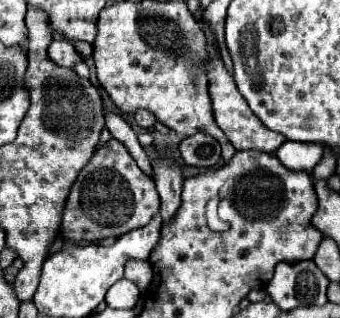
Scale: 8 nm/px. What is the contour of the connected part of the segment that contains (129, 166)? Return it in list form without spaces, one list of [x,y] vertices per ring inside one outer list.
[[[112,139],[108,145],[98,147],[88,165],[74,181],[66,207],[62,211],[60,235],[68,241],[102,241],[106,237],[124,235],[136,227],[144,227],[160,209],[156,185],[140,171],[128,149]]]

